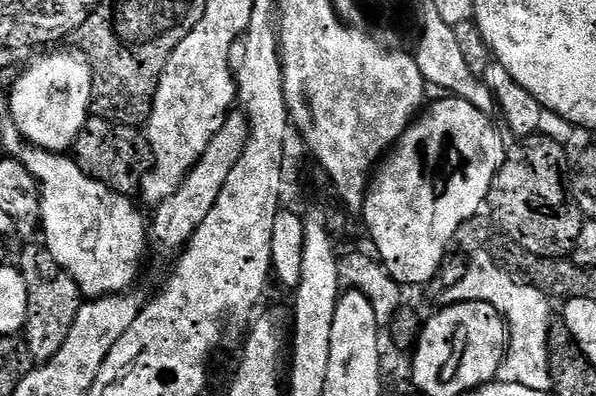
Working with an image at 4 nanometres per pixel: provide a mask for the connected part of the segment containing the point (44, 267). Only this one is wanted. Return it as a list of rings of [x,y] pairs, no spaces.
[[[30,246],[23,250],[18,268],[28,286],[28,319],[25,322],[24,339],[35,363],[44,365],[61,351],[70,334],[74,320],[81,310],[84,297],[77,282],[54,260],[43,246]]]

